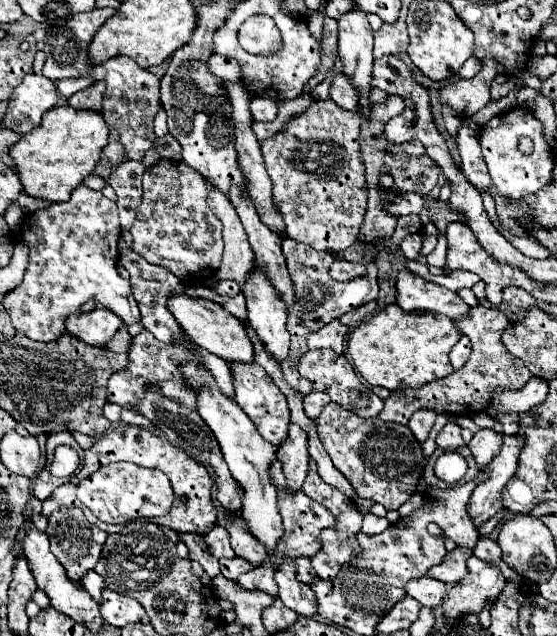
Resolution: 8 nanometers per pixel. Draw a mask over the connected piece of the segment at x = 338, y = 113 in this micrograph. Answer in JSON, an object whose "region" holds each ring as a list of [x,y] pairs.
{"region":[[[331,99],[313,101],[303,113],[291,117],[273,137],[261,141],[261,153],[267,173],[273,181],[273,199],[287,225],[287,237],[313,247],[315,251],[341,253],[349,249],[359,235],[367,207],[367,181],[359,149],[361,117],[357,111],[345,111]]]}

